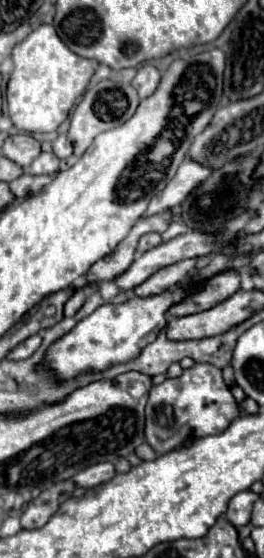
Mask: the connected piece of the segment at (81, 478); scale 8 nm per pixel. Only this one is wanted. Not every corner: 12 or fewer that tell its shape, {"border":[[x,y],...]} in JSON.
{"border":[[96,463],[72,479],[88,489],[108,483],[116,469],[112,463]]}

